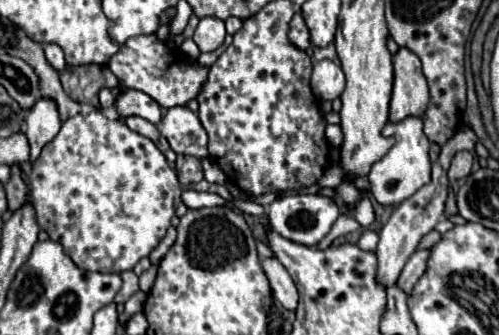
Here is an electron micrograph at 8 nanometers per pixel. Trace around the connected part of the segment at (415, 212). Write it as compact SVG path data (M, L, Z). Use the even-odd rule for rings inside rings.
M471 129L465 131L457 131L451 141L447 141L441 147L441 155L439 159L433 163L433 171L431 171L431 183L423 185L415 195L411 195L407 201L403 201L399 207L395 207L393 215L389 217L387 225L383 225L381 233L379 233L379 245L377 245L377 275L375 279L379 281L379 285L383 287L391 287L403 265L407 263L407 259L413 255L417 243L421 241L423 235L427 235L429 231L433 231L433 227L437 225L437 221L443 217L443 207L445 207L445 199L447 199L447 191L449 191L449 181L447 181L447 169L451 165L451 159L457 151L474 151L477 143L477 137Z

